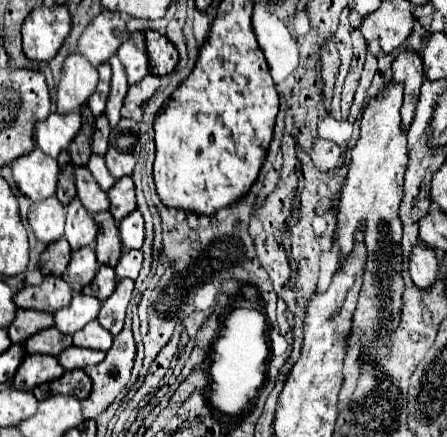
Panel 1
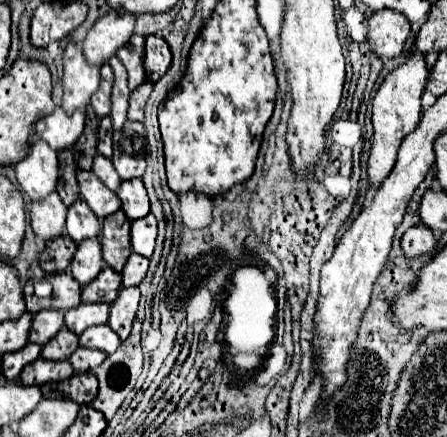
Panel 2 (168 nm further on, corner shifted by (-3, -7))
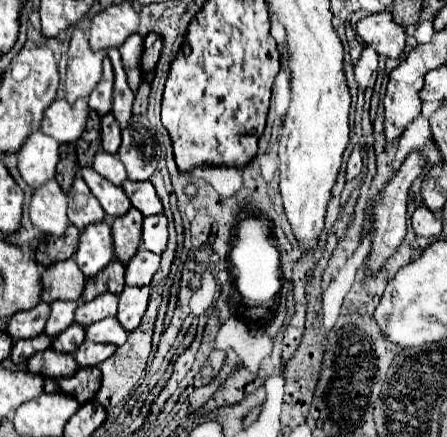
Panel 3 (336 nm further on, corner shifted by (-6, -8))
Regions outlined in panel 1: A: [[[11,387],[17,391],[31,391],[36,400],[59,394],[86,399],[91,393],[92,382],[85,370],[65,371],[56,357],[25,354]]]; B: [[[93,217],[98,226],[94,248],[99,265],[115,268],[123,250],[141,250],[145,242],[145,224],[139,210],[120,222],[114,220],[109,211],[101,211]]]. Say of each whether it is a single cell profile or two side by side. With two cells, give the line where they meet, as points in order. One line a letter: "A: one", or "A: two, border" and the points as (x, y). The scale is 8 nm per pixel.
A: two, border (65, 371), (58, 378), (41, 382), (32, 391)
B: two, border (117, 222), (117, 229), (123, 249)

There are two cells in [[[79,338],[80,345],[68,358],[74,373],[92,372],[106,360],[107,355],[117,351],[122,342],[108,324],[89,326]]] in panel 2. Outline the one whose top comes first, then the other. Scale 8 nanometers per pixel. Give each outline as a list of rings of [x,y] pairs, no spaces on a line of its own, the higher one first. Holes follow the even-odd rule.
[[[108,324],[89,326],[79,335],[79,338],[80,346],[102,350],[107,355],[117,351],[122,342],[119,335]]]
[[[78,346],[77,350],[71,354],[68,361],[74,368],[74,373],[92,372],[97,366],[100,366],[107,358],[107,353],[102,350],[95,350],[94,348],[84,348]]]

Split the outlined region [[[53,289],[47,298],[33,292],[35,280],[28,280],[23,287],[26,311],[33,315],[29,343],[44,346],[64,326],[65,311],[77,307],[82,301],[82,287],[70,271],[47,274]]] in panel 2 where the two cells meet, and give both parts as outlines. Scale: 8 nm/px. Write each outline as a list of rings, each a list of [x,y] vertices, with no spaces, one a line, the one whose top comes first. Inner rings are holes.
[[[69,270],[47,274],[46,278],[50,281],[53,289],[53,293],[47,298],[41,298],[34,294],[34,279],[28,280],[29,282],[23,287],[26,311],[31,315],[47,309],[69,310],[80,304],[82,287]]]
[[[47,309],[33,315],[29,343],[44,346],[49,342],[64,326],[65,311]]]

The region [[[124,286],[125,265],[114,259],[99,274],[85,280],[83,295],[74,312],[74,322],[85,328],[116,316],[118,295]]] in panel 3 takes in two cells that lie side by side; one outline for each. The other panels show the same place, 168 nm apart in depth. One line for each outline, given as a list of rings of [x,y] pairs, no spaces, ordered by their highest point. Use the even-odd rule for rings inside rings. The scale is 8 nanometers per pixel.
[[[114,259],[99,274],[85,280],[85,289],[81,300],[89,303],[98,295],[103,295],[106,292],[118,296],[124,286],[126,286],[125,265]]]
[[[109,292],[98,295],[96,299],[89,303],[79,300],[74,312],[74,322],[85,328],[88,325],[92,325],[92,323],[112,318],[117,314],[118,304],[118,296],[109,294]]]

